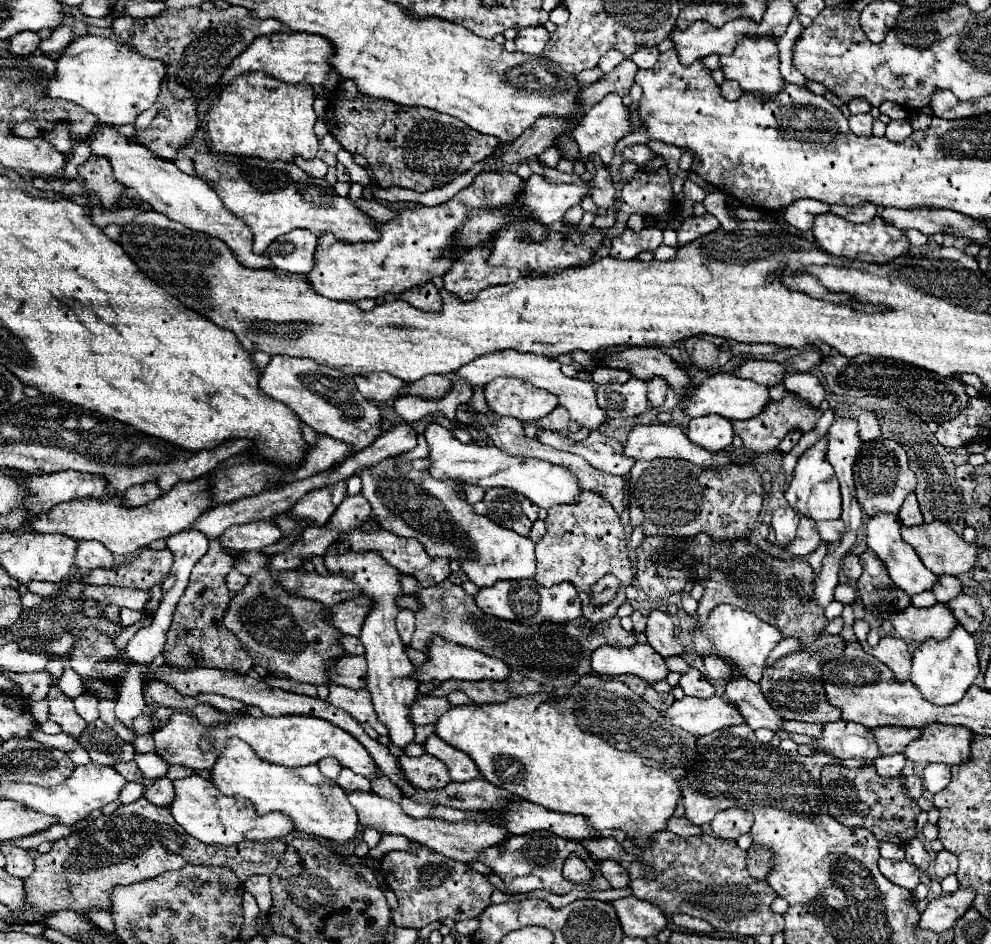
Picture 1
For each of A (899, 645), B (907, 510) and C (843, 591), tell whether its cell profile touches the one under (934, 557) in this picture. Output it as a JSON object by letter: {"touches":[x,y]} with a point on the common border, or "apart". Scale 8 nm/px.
{"A":"apart","B":{"touches":[912,525]},"C":"apart"}

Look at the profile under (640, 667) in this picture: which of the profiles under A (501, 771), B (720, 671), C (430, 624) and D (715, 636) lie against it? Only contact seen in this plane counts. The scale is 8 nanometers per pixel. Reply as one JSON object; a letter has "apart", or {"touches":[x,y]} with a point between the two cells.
{"A":{"touches":[606,676]},"B":"apart","C":{"touches":[607,645]},"D":"apart"}

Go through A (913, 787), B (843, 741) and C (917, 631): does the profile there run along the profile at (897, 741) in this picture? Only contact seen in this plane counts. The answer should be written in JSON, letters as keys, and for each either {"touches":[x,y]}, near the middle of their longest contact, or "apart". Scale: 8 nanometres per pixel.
{"A":"apart","B":{"touches":[875,741]},"C":"apart"}

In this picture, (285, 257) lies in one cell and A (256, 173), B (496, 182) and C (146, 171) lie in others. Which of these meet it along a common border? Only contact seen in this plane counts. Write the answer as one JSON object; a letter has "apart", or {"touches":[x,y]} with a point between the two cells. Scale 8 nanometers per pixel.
{"A":{"touches":[291,231]},"B":{"touches":[314,257]},"C":{"touches":[271,260]}}

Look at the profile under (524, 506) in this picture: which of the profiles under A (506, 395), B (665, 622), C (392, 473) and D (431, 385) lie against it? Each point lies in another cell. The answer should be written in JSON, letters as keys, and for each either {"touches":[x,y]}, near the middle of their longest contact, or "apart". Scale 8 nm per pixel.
{"A":"apart","B":"apart","C":{"touches":[506,527]},"D":"apart"}

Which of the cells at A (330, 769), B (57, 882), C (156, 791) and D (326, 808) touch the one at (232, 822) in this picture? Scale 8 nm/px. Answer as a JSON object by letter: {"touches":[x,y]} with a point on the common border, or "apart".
{"A":"apart","B":{"touches":[217,843]},"C":{"touches":[175,793]},"D":{"touches":[253,804]}}

